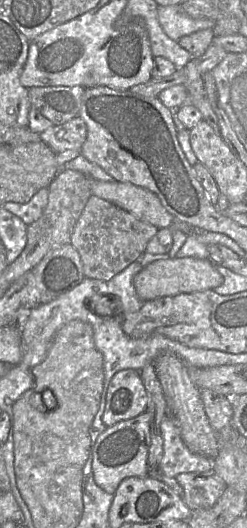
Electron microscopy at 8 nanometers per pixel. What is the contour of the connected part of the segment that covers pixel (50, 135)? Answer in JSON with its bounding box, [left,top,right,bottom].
[40,116,87,153]

